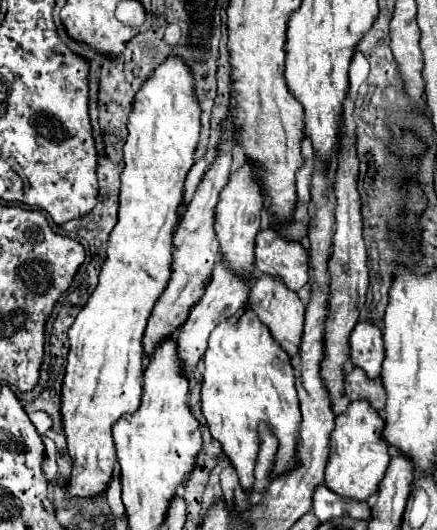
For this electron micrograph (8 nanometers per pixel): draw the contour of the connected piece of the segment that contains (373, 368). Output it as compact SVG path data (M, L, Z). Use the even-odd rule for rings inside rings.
M361 320L351 332L351 364L367 372L369 378L381 374L381 364L385 358L383 332L373 320Z

